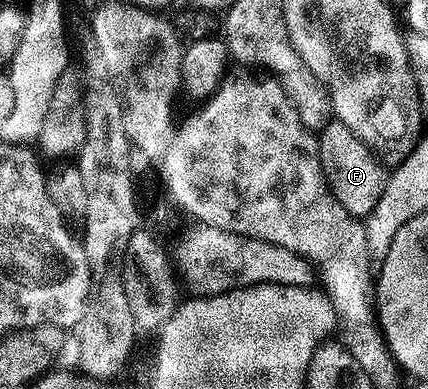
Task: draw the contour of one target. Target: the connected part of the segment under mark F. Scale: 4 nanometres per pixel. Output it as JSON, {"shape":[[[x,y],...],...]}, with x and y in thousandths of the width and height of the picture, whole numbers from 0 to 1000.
{"shape":[[[773,311],[764,324],[750,329],[745,339],[745,386],[750,391],[750,422],[759,437],[759,460],[778,491],[778,501],[811,537],[811,548],[836,558],[860,558],[876,537],[886,506],[900,483],[904,458],[902,432],[893,411],[874,391],[862,386],[862,375],[811,321]]]}

